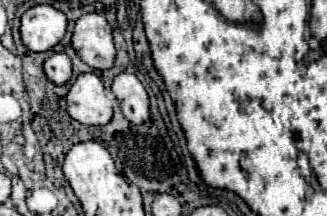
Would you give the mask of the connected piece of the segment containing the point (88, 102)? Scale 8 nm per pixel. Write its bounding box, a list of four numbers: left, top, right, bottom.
[66,73,112,125]

